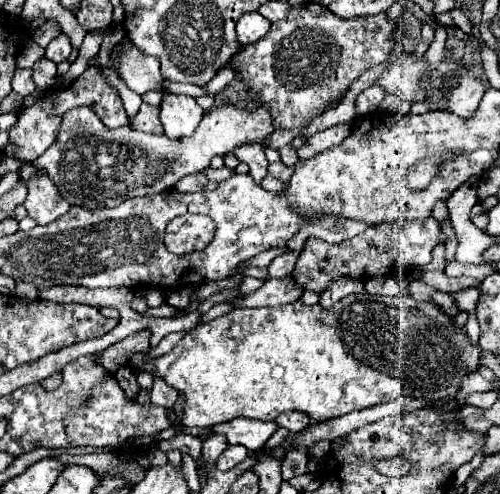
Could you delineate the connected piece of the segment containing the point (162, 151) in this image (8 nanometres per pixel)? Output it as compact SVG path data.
M232 106L214 108L214 110L204 114L204 118L202 118L200 126L196 128L194 136L184 138L184 140L170 140L164 134L154 136L154 134L136 132L130 126L110 130L102 124L102 120L98 120L98 116L94 116L92 108L72 108L62 118L58 142L54 146L50 146L32 164L42 166L48 172L50 180L58 186L62 198L68 200L72 206L84 206L84 208L90 208L90 210L94 210L94 208L114 208L120 202L124 202L126 198L150 196L150 194L164 192L164 190L172 188L182 176L196 174L196 172L204 170L210 164L212 156L230 154L232 148L236 148L240 144L252 144L252 142L260 144L260 142L266 140L266 136L270 136L272 130L274 128L270 124L270 114L268 114L266 108L258 108L258 110L252 110L252 112L232 108Z

